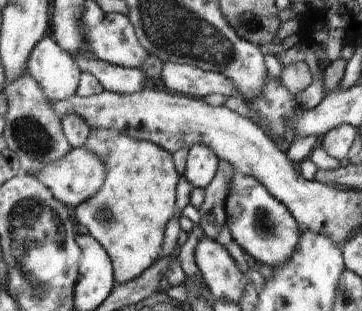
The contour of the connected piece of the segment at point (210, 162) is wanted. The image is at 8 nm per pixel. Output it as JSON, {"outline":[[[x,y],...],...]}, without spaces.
{"outline":[[[197,144],[189,150],[187,166],[183,177],[193,188],[205,189],[216,178],[220,160],[211,148]]]}

